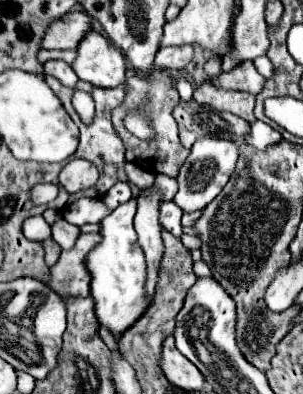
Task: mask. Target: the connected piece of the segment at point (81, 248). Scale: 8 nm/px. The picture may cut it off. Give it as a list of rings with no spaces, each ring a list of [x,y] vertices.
[[[80,234],[74,248],[62,250],[58,262],[50,268],[50,278],[46,286],[60,296],[88,296],[90,276],[86,276],[86,268],[82,268],[82,256],[86,256],[86,252],[94,248],[94,240],[98,240],[98,234]]]

